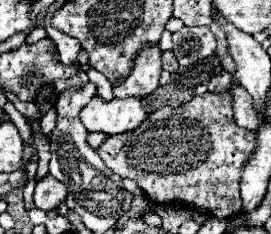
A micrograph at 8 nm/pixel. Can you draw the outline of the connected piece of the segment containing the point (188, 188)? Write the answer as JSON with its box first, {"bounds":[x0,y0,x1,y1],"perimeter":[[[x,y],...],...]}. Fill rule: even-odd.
{"bounds":[98,92,254,218],"perimeter":[[[206,92],[202,96],[194,96],[190,102],[178,108],[160,106],[156,112],[148,116],[134,132],[124,132],[118,136],[108,136],[104,144],[98,148],[104,164],[116,172],[118,176],[128,176],[140,184],[140,188],[150,196],[152,202],[158,204],[176,204],[184,200],[188,206],[200,206],[212,212],[216,218],[230,218],[238,212],[238,180],[242,160],[250,156],[250,148],[254,148],[254,132],[240,128],[232,116],[230,94]]]}

